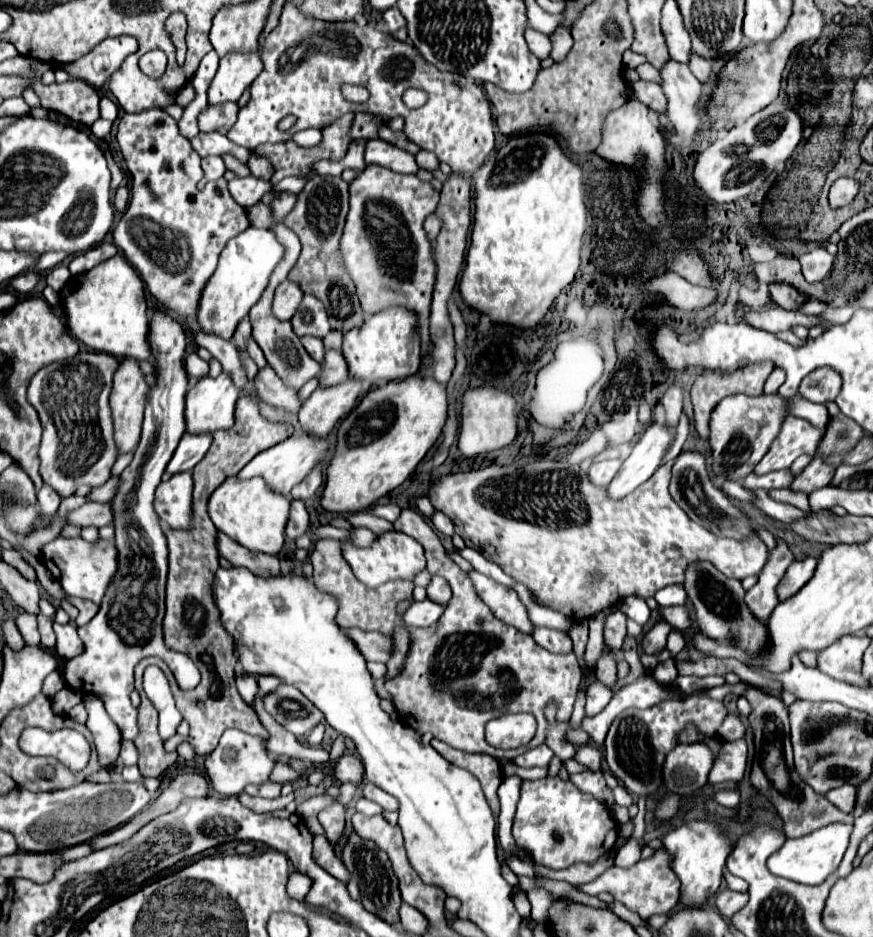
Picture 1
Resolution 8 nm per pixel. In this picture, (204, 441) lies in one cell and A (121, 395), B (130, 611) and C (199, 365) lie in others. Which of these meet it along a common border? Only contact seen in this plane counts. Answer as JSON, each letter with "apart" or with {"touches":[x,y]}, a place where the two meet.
{"A":"apart","B":{"touches":[173,452]},"C":"apart"}

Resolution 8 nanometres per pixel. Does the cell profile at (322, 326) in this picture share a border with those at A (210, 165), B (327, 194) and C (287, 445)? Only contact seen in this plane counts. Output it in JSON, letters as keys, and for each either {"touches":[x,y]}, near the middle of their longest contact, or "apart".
{"A":"apart","B":{"touches":[323,306]},"C":"apart"}

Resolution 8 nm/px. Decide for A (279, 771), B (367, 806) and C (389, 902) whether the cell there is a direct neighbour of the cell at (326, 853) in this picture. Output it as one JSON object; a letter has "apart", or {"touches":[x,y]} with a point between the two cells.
{"A":"apart","B":"apart","C":{"touches":[345,866]}}

